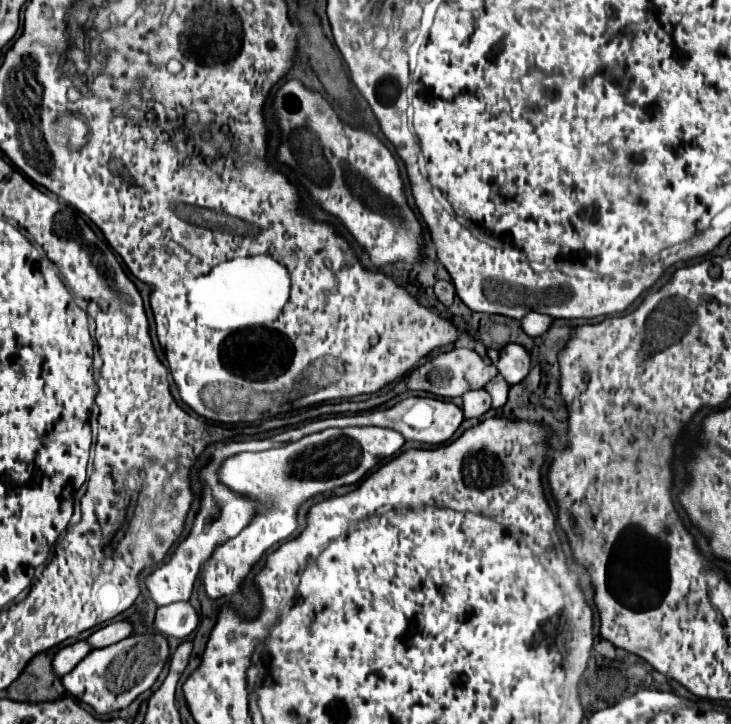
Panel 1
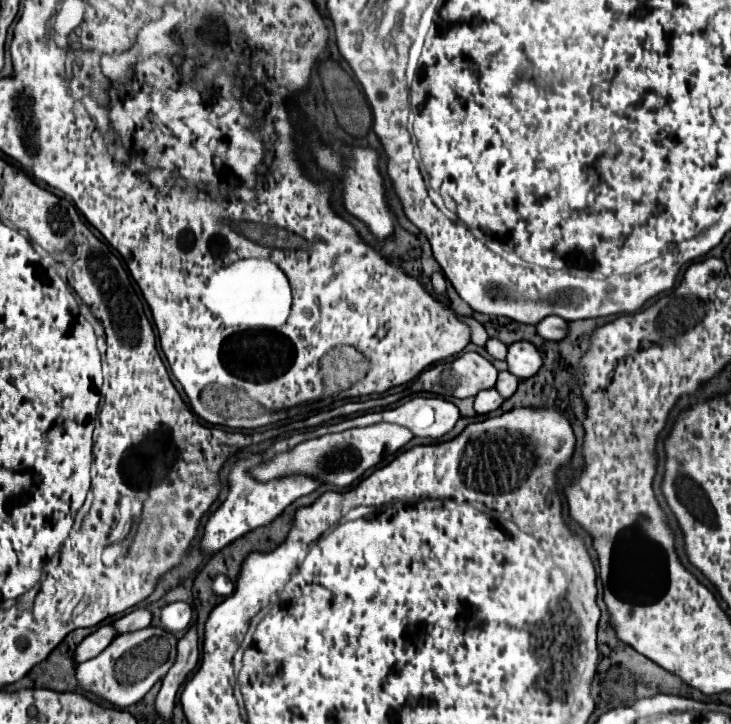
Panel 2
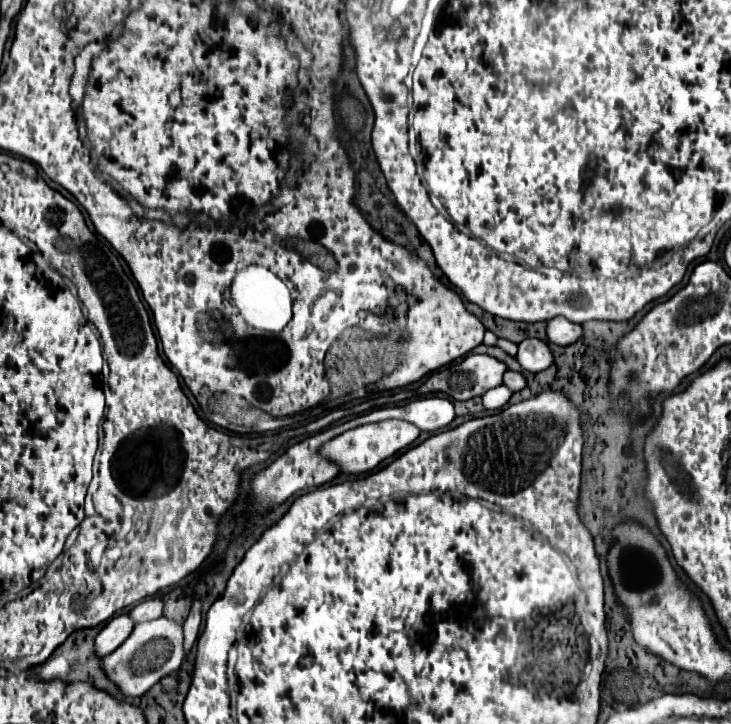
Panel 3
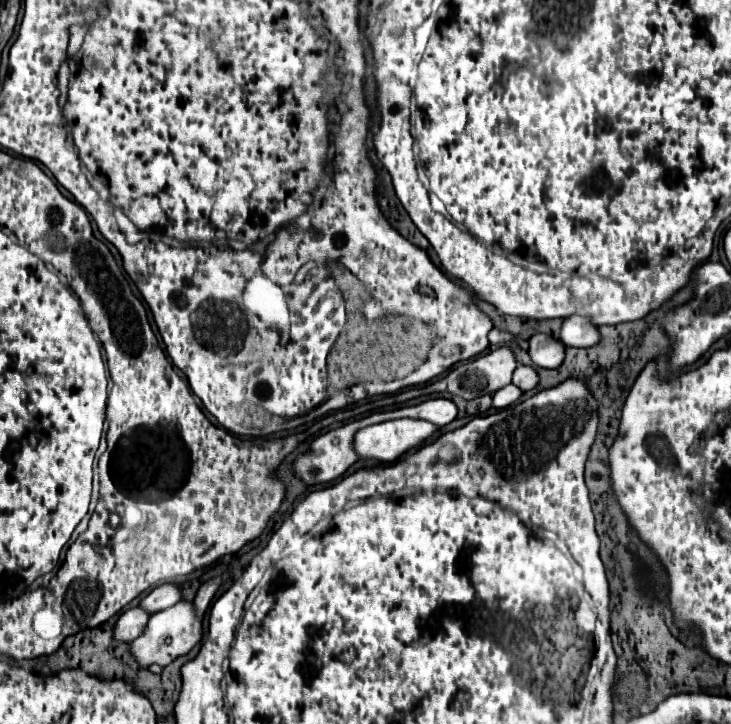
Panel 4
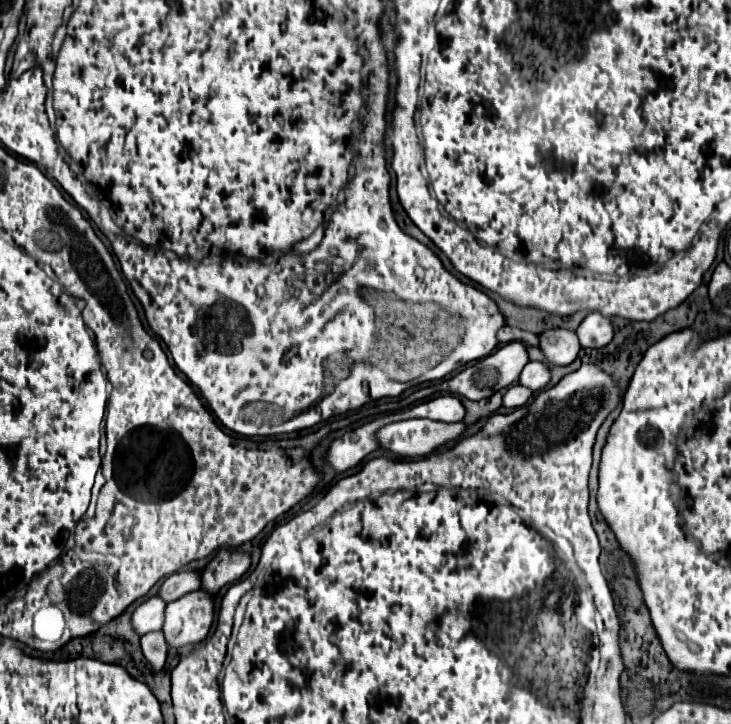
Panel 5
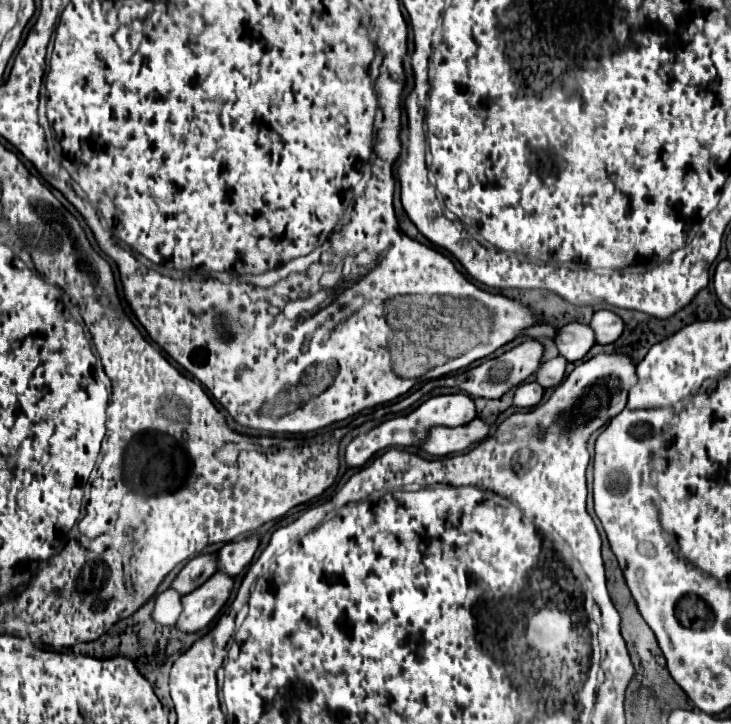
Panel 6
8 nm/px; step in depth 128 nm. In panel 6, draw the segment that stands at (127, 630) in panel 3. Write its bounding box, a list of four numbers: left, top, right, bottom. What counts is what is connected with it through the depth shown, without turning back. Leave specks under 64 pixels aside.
[154,588,182,624]

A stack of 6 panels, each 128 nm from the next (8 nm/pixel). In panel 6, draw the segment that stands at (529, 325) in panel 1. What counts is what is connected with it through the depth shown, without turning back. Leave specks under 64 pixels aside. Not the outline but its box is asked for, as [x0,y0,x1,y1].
[590,310,624,344]

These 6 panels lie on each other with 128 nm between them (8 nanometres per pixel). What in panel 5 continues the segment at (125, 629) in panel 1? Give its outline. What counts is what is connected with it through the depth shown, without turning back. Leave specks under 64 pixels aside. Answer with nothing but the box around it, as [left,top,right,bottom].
[160,570,202,602]

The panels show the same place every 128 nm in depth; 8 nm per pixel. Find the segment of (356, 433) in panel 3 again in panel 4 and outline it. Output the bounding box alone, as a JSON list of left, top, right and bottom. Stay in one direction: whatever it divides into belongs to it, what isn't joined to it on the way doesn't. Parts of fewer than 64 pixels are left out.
[354,420,438,462]

